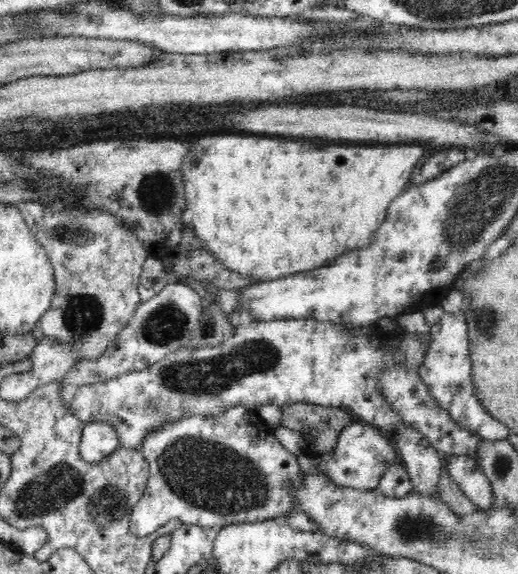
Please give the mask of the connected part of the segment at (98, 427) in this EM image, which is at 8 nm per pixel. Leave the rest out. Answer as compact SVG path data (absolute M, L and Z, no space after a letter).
M94 421L83 429L80 451L86 461L100 461L120 445L121 439L113 423Z

